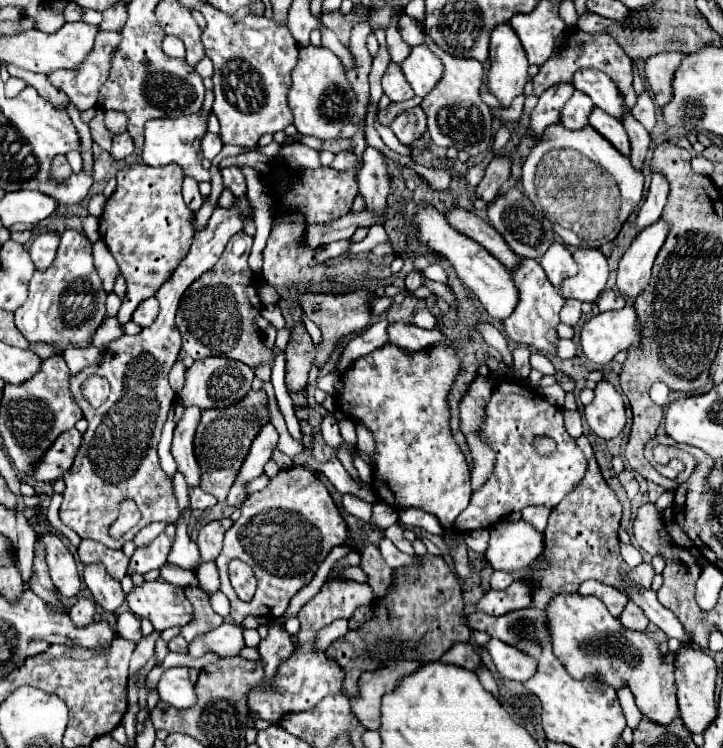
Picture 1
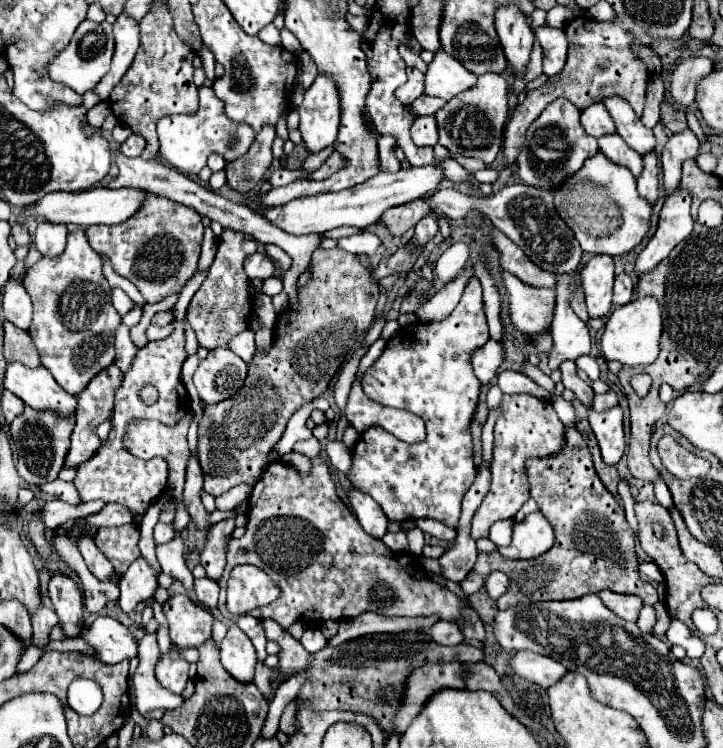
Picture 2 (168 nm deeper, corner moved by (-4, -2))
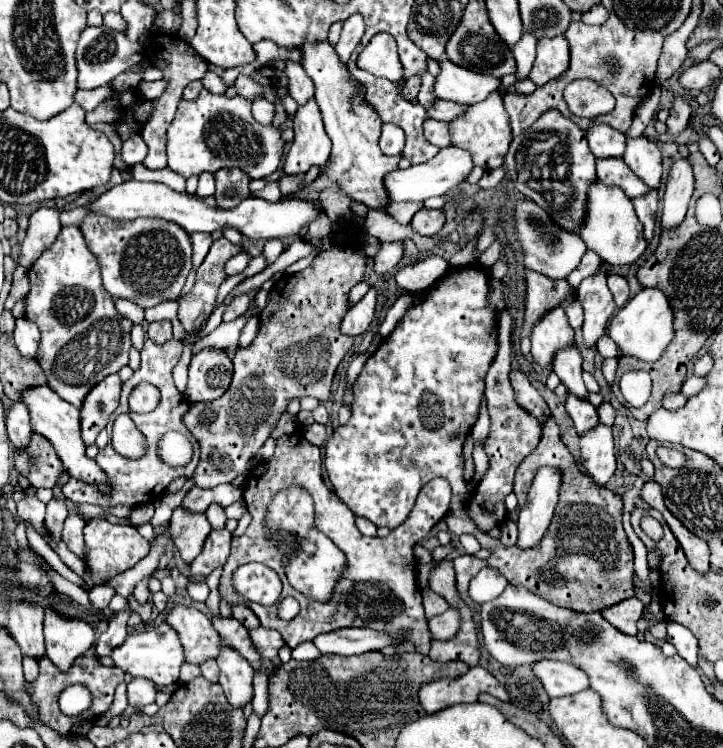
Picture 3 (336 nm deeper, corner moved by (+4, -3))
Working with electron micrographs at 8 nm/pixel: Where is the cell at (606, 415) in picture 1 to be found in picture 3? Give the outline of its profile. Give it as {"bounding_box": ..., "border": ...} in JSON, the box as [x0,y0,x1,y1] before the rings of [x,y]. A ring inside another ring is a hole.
{"bounding_box":[580,424,616,486],"border":[[[598,424],[594,432],[586,432],[586,436],[580,438],[580,446],[584,458],[584,472],[598,486],[604,486],[616,472],[612,426]]]}

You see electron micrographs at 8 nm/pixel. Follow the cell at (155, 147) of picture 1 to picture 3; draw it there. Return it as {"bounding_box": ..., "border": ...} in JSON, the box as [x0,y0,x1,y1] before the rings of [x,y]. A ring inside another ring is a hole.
{"bounding_box":[166,88,284,178],"border":[[[206,88],[200,90],[196,100],[182,100],[178,104],[166,136],[168,166],[186,178],[220,168],[240,168],[250,178],[266,178],[280,166],[284,150],[284,142],[278,134],[272,134],[270,126],[262,126],[256,120],[252,126],[250,104],[242,96],[216,96]]]}

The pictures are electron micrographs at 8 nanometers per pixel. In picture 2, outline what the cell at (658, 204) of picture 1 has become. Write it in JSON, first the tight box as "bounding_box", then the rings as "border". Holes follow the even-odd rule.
{"bounding_box":[662,129,698,193],"border":[[[686,129],[674,133],[662,151],[662,171],[664,171],[664,189],[666,193],[674,191],[680,185],[682,163],[684,159],[692,159],[698,155],[698,139],[696,135]]]}

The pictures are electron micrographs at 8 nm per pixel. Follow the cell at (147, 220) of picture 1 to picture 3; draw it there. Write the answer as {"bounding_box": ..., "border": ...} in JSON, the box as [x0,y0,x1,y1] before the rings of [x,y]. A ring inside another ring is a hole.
{"bounding_box":[80,214,192,308],"border":[[[88,214],[82,220],[80,230],[86,246],[90,246],[90,252],[100,264],[104,288],[114,298],[126,298],[142,308],[150,308],[180,296],[192,268],[192,242],[190,234],[182,232],[178,224],[170,224],[168,220],[108,222],[102,216]]]}

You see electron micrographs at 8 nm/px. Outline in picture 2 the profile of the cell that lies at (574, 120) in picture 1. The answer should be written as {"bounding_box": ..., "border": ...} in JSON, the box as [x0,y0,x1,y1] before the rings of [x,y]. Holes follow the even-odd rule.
{"bounding_box":[580,103,616,139],"border":[[[596,103],[594,107],[586,107],[586,111],[582,111],[580,121],[582,121],[582,127],[586,129],[586,133],[596,139],[602,135],[616,133],[616,125],[614,125],[608,109],[602,103]]]}

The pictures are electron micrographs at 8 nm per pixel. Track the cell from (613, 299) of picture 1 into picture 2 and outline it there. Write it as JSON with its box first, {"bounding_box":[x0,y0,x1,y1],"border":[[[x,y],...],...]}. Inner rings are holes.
{"bounding_box":[614,273,634,305],"border":[[[620,273],[616,277],[614,283],[614,305],[626,305],[632,301],[632,293],[634,293],[634,281],[630,275]]]}

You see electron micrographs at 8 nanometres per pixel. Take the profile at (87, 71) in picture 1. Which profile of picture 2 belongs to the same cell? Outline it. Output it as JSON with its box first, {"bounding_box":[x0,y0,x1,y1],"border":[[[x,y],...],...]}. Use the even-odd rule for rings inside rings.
{"bounding_box":[94,15,140,99],"border":[[[120,15],[114,23],[114,39],[116,39],[116,51],[114,51],[114,63],[106,79],[94,87],[94,93],[98,93],[102,99],[108,99],[112,89],[120,83],[122,75],[132,65],[132,59],[140,47],[140,23],[130,15]]]}

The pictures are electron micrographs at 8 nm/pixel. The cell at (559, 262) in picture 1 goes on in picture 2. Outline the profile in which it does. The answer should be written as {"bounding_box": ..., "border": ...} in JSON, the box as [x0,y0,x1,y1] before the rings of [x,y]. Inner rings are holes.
{"bounding_box":[548,273,590,371],"border":[[[566,273],[558,277],[556,287],[556,313],[552,323],[552,349],[548,355],[548,365],[552,371],[560,367],[564,361],[576,361],[582,355],[590,353],[590,333],[588,327],[568,305],[570,287],[574,273]]]}

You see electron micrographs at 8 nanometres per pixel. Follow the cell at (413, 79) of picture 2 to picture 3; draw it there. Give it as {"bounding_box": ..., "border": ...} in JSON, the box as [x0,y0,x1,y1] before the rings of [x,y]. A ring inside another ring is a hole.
{"bounding_box":[400,76,420,100],"border":[[[412,76],[410,80],[404,80],[400,86],[400,94],[406,96],[406,100],[416,100],[418,90],[420,90],[420,80],[416,76]]]}

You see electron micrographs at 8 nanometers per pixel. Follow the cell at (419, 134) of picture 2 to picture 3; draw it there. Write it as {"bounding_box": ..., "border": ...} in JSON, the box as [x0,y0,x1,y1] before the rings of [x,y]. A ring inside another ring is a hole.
{"bounding_box":[424,120,450,148],"border":[[[426,120],[424,128],[424,136],[430,144],[444,148],[450,146],[450,132],[448,132],[448,124],[446,122],[438,122],[438,120]]]}

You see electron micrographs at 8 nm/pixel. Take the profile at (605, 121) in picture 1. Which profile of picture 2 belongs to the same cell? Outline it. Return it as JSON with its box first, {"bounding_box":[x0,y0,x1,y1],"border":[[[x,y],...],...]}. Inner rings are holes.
{"bounding_box":[598,135,644,177],"border":[[[604,135],[602,139],[598,139],[598,147],[600,153],[604,153],[612,163],[624,165],[632,171],[634,177],[640,177],[644,169],[642,157],[636,151],[630,151],[630,147],[626,147],[626,141],[620,139],[620,135]]]}

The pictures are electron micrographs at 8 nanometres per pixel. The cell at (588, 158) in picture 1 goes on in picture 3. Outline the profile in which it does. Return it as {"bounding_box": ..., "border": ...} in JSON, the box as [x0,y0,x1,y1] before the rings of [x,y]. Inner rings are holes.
{"bounding_box":[578,180,646,266],"border":[[[594,180],[594,184],[590,184],[590,192],[586,198],[586,220],[582,220],[582,228],[578,234],[584,240],[586,248],[594,250],[610,266],[632,264],[646,248],[642,222],[638,220],[630,198],[622,192],[622,188],[606,188],[606,184],[600,184],[600,180]]]}

